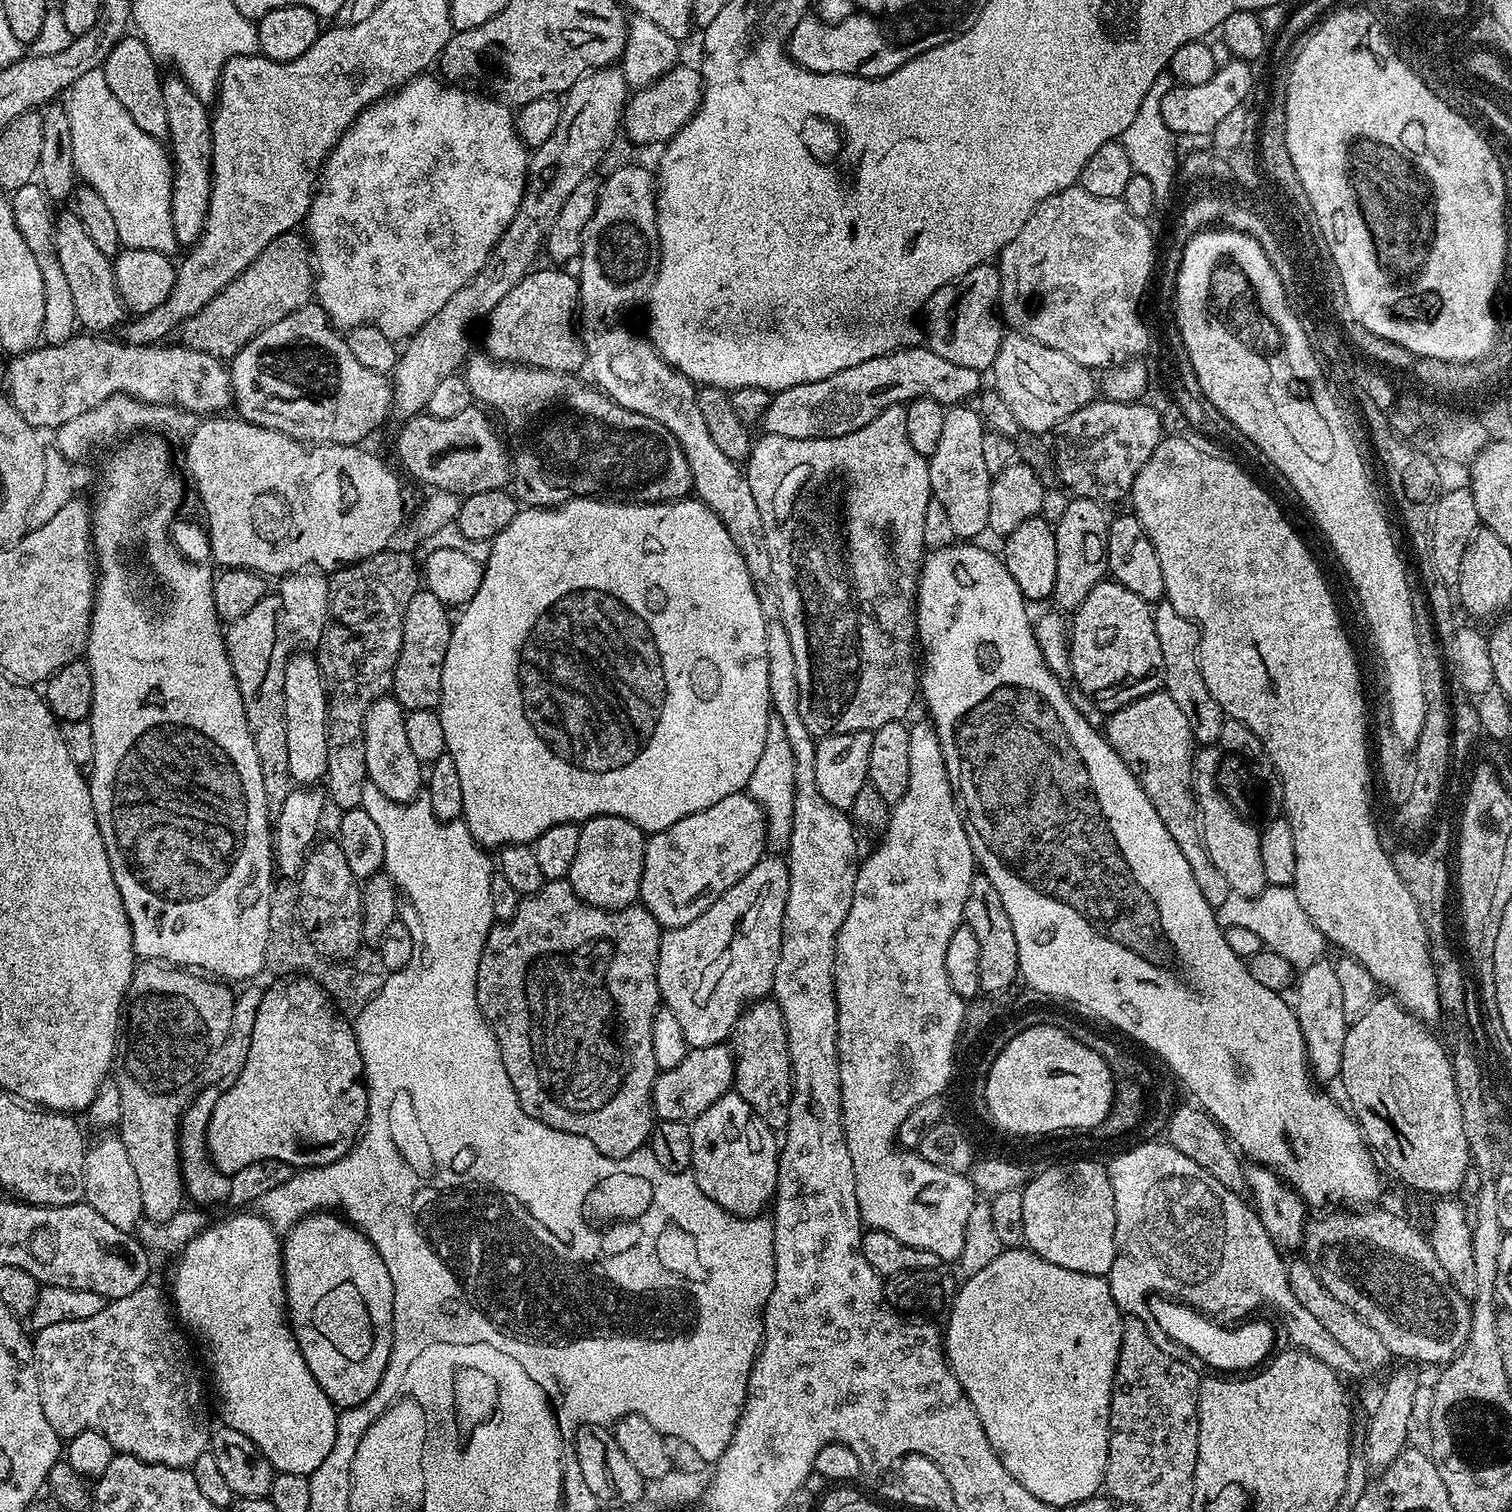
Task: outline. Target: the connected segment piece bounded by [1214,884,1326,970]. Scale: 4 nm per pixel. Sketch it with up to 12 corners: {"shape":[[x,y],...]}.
{"shape":[[1295,887],[1232,891],[1214,911],[1221,928],[1254,930],[1293,970],[1325,955],[1322,930]]}

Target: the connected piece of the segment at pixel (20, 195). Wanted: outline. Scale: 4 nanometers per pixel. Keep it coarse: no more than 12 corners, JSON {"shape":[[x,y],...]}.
{"shape":[[39,183],[11,195],[15,225],[42,273],[41,337],[62,345],[78,323]]}

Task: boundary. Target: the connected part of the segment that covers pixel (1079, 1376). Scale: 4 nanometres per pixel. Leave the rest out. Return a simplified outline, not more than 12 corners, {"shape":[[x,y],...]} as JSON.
{"shape":[[1000,1252],[948,1365],[1002,1466],[1101,1491],[1124,1325],[1107,1279]]}

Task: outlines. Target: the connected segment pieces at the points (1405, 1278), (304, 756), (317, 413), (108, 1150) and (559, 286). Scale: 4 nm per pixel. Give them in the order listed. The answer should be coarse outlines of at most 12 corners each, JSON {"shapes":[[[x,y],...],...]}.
{"shapes":[[[1372,1206],[1303,1259],[1393,1357],[1443,1366],[1472,1306],[1423,1231]],[[319,659],[286,666],[293,781],[328,774],[328,692]],[[310,302],[230,361],[239,419],[359,445],[393,411]],[[119,1135],[84,1153],[84,1200],[118,1230],[144,1215]],[[529,272],[486,317],[501,362],[579,373],[580,282]]]}

